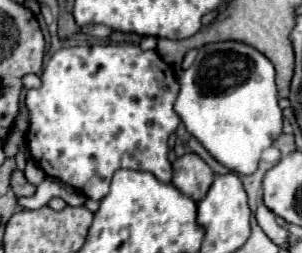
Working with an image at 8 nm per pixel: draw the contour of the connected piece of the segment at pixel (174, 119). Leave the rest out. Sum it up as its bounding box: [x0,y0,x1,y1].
[25,44,215,202]

